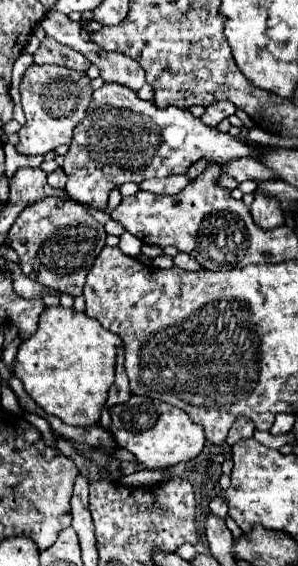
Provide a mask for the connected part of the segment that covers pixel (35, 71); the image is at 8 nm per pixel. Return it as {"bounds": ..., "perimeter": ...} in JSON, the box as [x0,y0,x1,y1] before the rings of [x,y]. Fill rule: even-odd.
{"bounds":[17,65,91,155],"perimeter":[[[29,65],[21,85],[21,103],[25,113],[25,125],[19,129],[17,153],[21,155],[43,155],[57,149],[59,145],[69,145],[73,129],[85,117],[91,103],[91,79],[75,69],[65,69],[59,65]]]}

